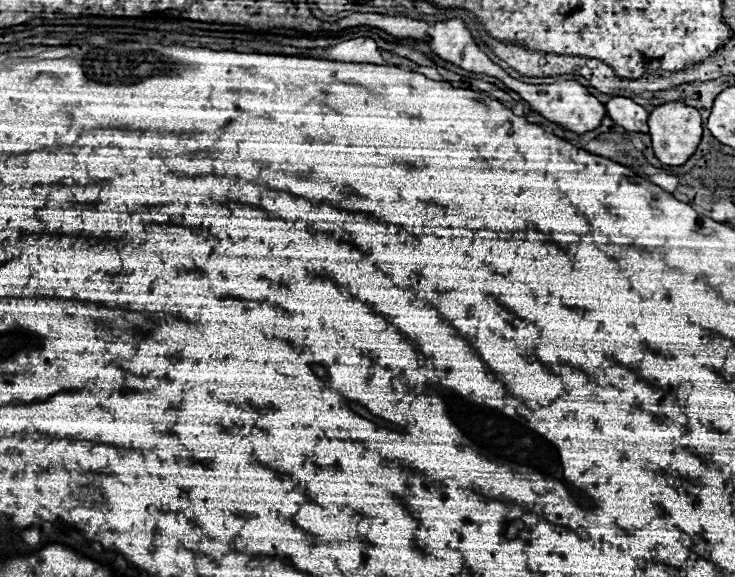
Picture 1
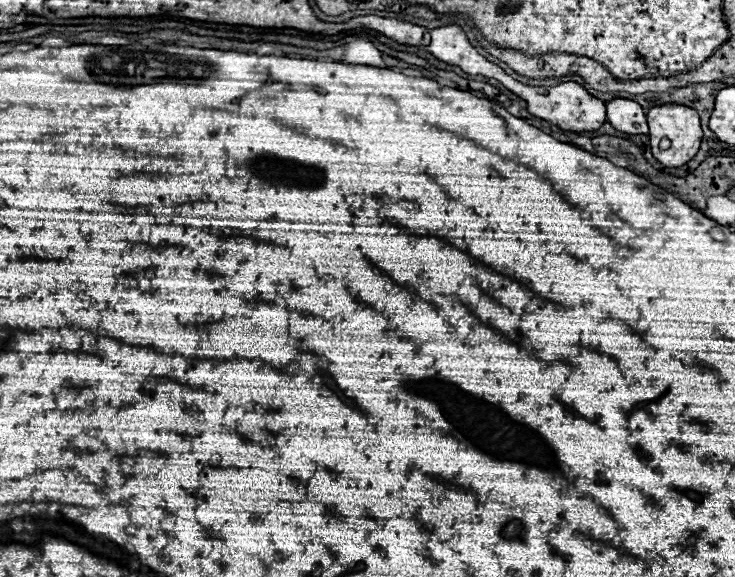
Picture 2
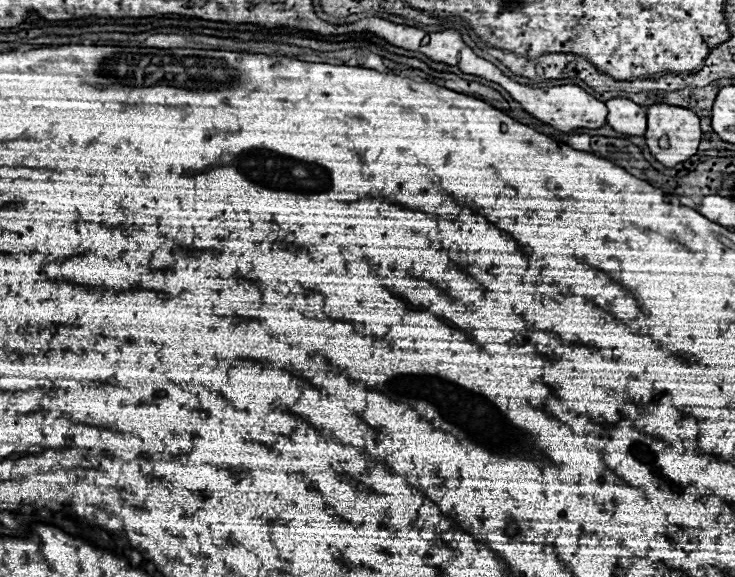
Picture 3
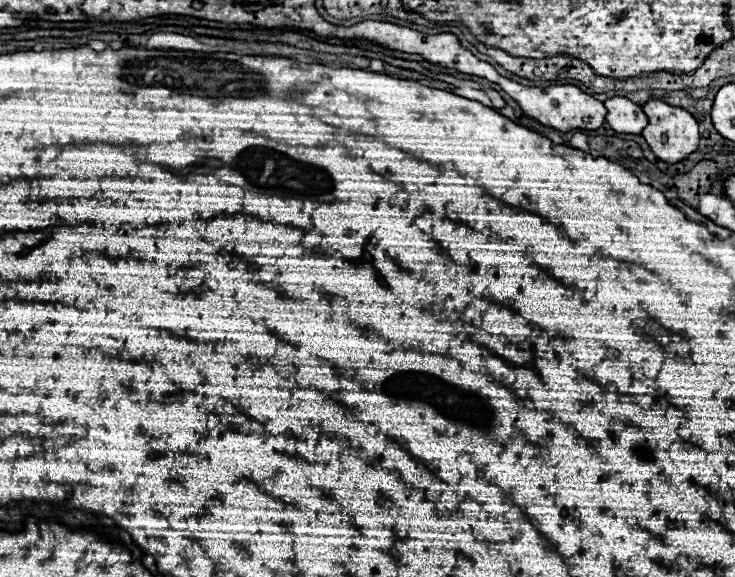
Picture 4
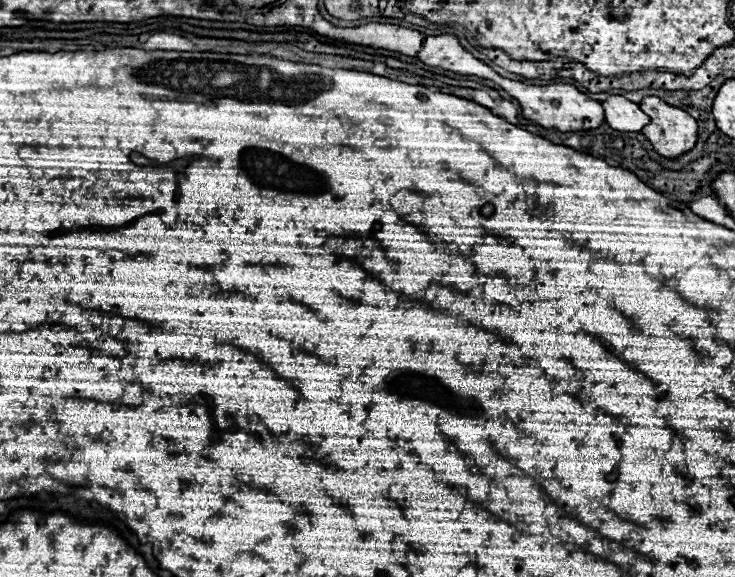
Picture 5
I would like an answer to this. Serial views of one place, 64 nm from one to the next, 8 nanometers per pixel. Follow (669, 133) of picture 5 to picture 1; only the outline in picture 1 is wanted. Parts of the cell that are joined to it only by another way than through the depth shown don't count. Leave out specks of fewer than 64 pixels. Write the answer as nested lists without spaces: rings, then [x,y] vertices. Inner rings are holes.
[[[668,102],[668,104],[656,106],[648,118],[648,126],[650,126],[654,154],[662,164],[668,164],[668,166],[684,164],[694,154],[702,138],[700,114],[692,106],[686,106],[680,102]]]

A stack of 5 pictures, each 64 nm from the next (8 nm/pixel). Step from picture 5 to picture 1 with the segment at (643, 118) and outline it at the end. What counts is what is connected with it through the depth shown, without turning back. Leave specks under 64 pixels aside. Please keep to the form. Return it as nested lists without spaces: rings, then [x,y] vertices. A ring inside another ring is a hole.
[[[616,96],[606,102],[606,112],[614,120],[614,124],[630,130],[630,132],[648,132],[648,112],[630,98]]]

